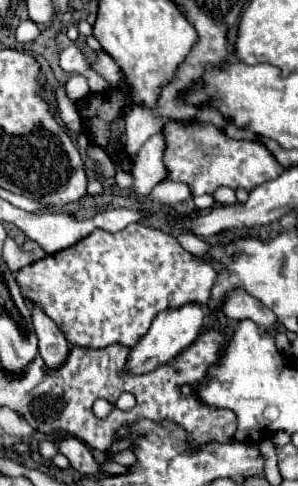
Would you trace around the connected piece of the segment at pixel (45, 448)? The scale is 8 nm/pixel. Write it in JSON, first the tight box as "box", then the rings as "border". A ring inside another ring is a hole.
{"box":[39,440,59,460],"border":[[[43,440],[39,444],[39,454],[45,458],[45,460],[53,460],[57,454],[59,454],[59,448],[53,440]]]}

